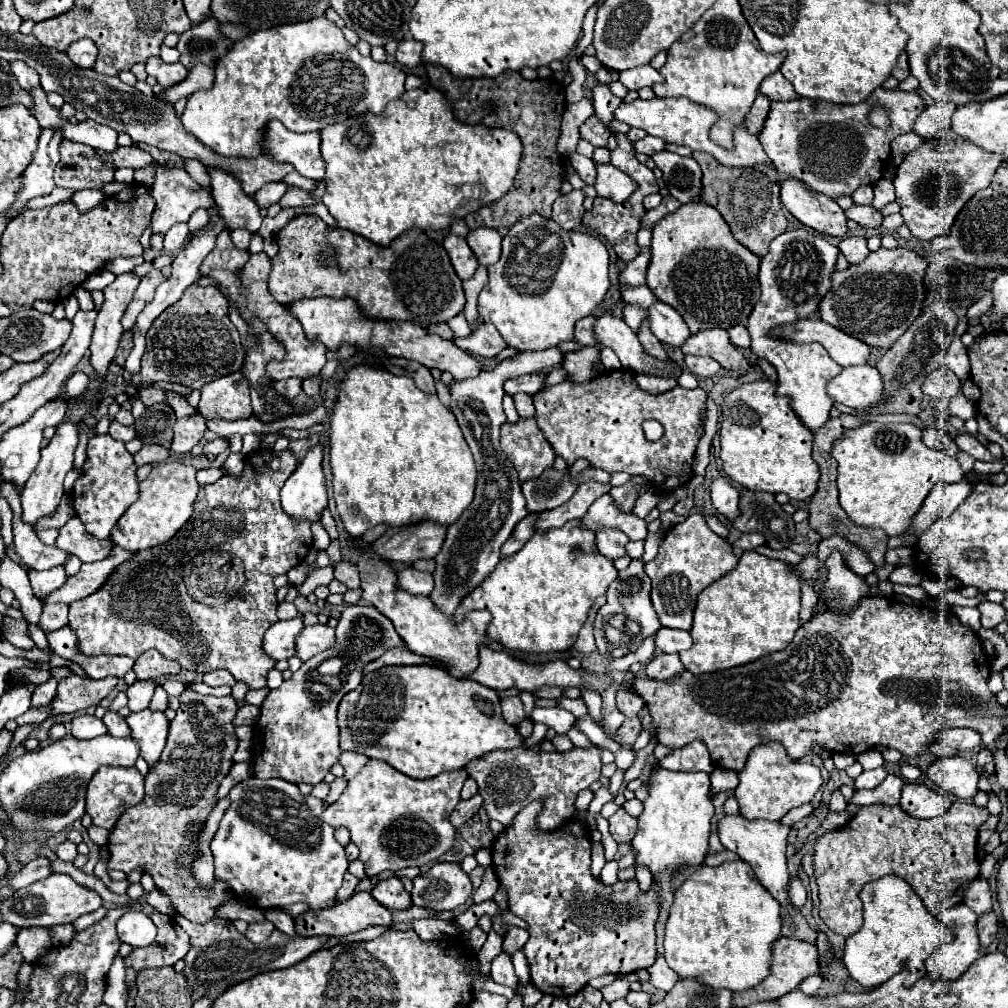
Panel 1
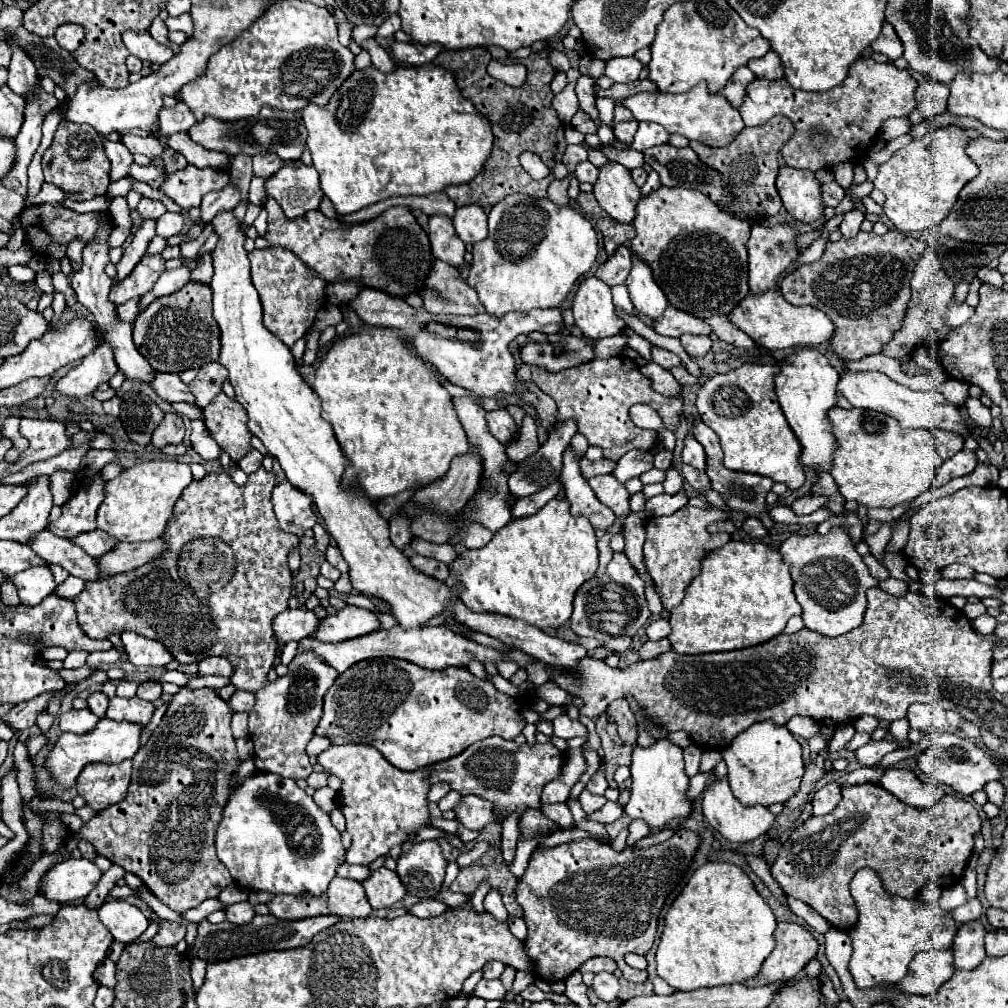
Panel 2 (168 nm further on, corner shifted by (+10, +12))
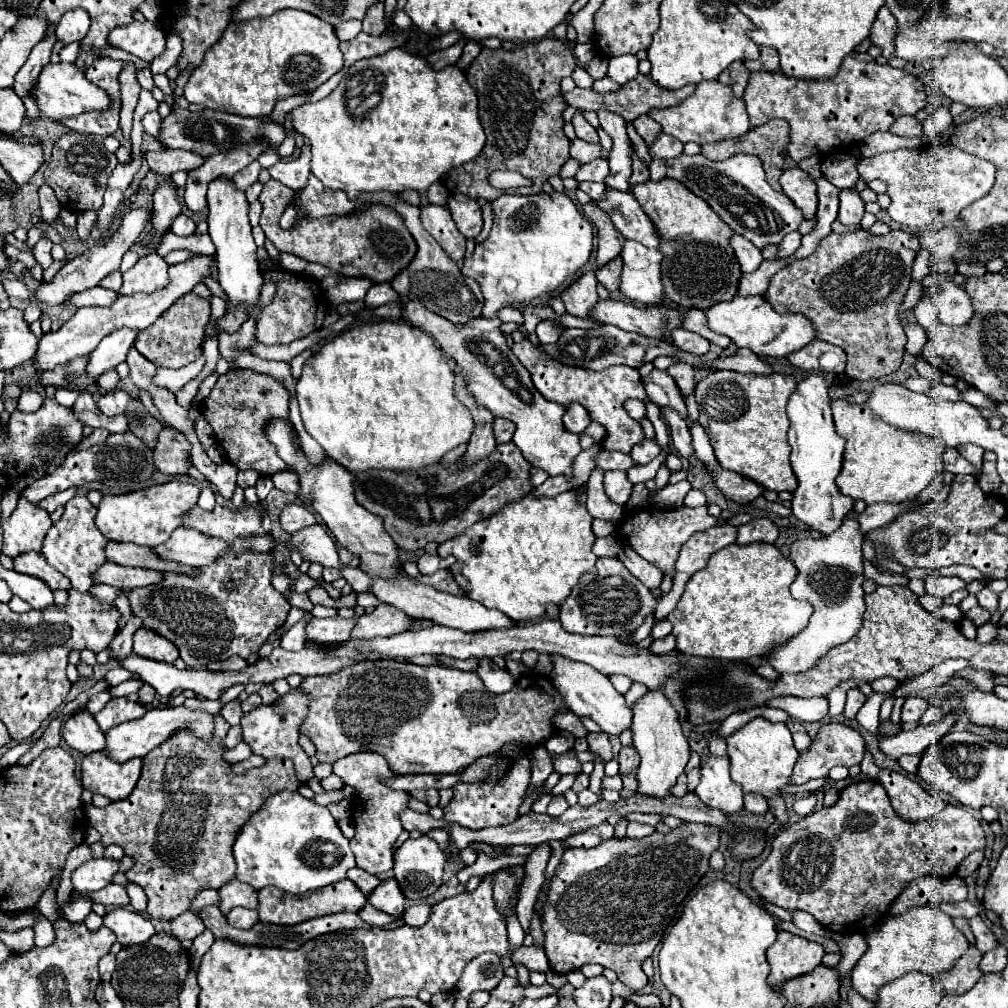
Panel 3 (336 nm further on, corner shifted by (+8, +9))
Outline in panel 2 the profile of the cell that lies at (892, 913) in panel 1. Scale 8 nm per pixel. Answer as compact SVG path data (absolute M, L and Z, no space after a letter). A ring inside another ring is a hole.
M869 868L859 870L851 880L851 894L859 908L859 920L849 930L853 940L853 956L849 972L857 988L871 988L879 984L895 984L907 974L907 966L915 954L927 950L949 950L957 924L949 912L939 906L923 904L919 900L905 900L887 896L877 874Z

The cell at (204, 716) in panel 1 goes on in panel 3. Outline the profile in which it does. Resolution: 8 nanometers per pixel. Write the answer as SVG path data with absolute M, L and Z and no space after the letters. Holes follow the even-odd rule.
M221 713L215 715L213 721L215 729L211 743L189 735L189 731L177 731L177 735L171 735L167 743L161 743L161 747L155 747L149 755L143 757L141 777L127 799L109 803L103 809L97 809L93 805L89 805L89 809L85 807L89 825L101 833L101 845L119 845L123 847L125 855L135 861L125 877L145 889L149 897L147 915L153 919L171 921L177 915L189 911L191 901L197 897L197 893L205 889L221 889L225 883L235 879L235 859L231 853L231 845L241 825L253 811L257 811L257 807L263 805L269 795L283 789L297 791L301 787L289 759L269 759L259 769L235 773L233 763L223 759L223 753L227 751L223 739L227 737L231 725L223 719Z

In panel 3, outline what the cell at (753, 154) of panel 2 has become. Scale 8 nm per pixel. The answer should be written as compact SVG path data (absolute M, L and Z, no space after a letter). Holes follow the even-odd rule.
M773 119L773 121L765 123L765 125L749 129L745 135L741 135L737 139L727 139L727 141L721 141L721 143L703 145L701 147L701 155L705 155L707 159L713 159L713 161L725 161L725 159L729 159L731 155L737 155L737 153L757 155L763 161L767 183L773 189L781 191L779 175L783 173L783 163L785 163L785 157L787 157L787 147L789 147L789 123L785 123L785 119Z

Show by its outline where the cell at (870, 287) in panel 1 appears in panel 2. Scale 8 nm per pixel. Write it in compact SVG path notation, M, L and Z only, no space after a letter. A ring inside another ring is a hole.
M889 230L883 236L877 236L875 232L859 232L855 238L839 238L837 242L825 244L825 252L817 262L805 264L797 272L791 272L787 278L783 278L781 292L789 304L807 304L825 312L835 324L835 332L829 340L833 350L843 360L861 360L863 356L879 354L883 346L891 342L893 334L901 328L911 296L911 272L915 268L915 260L919 260L925 248L927 244L923 240L917 240L899 230Z

